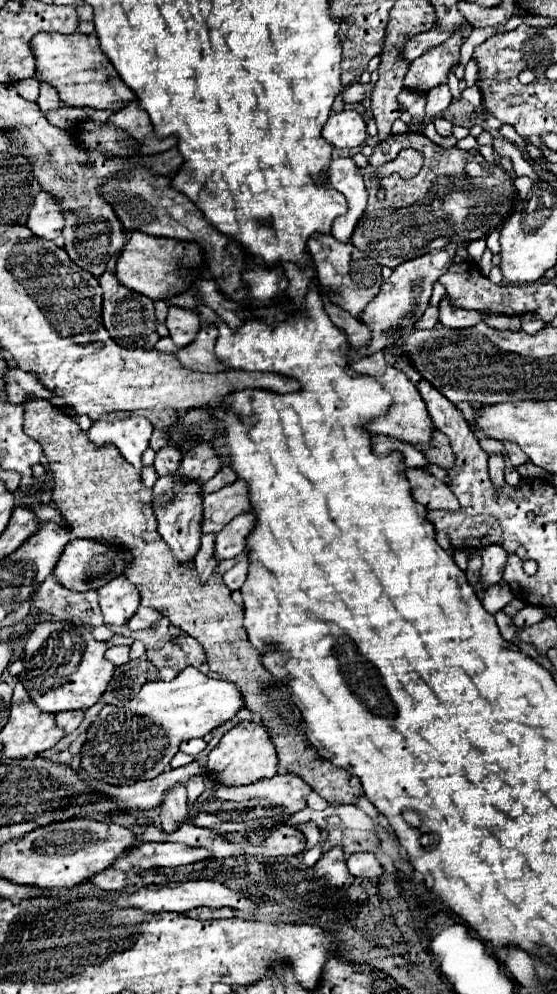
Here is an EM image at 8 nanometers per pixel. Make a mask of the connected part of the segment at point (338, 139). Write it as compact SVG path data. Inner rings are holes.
M358 111L332 113L322 129L322 137L334 147L360 147L366 139L366 123Z

